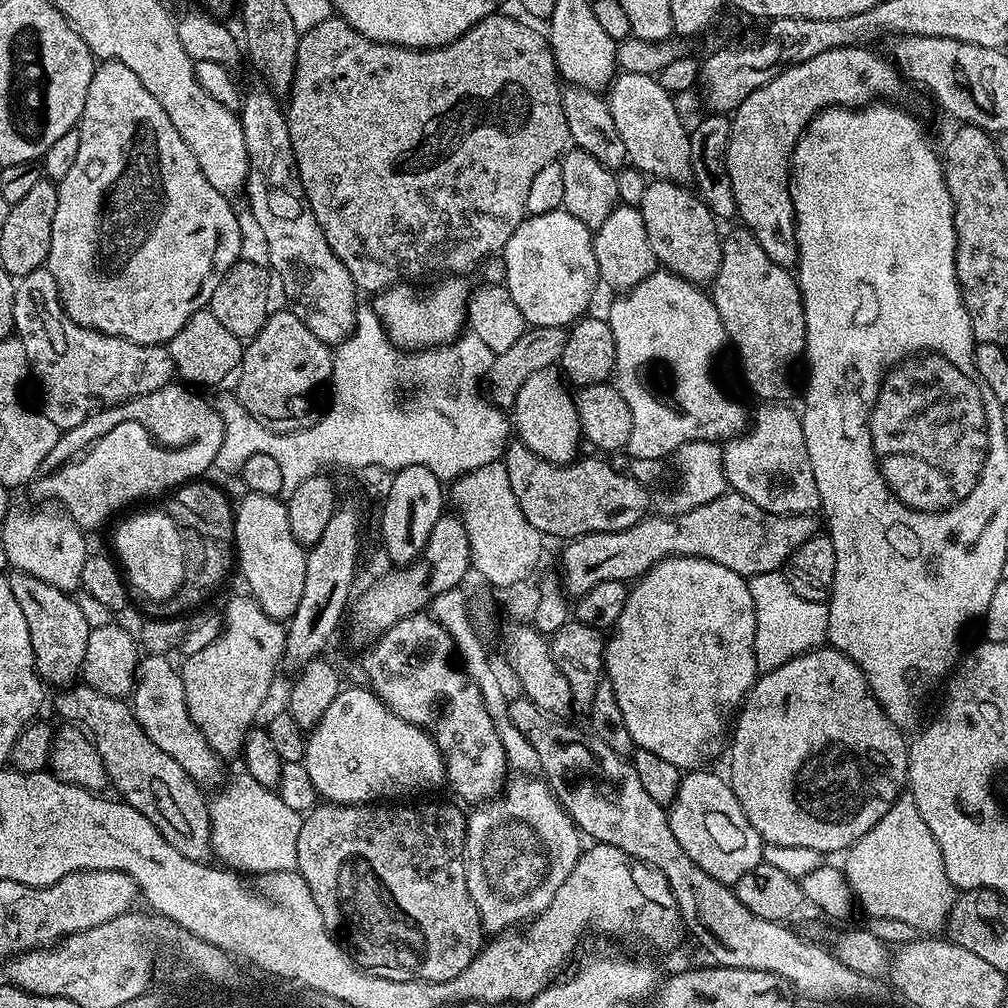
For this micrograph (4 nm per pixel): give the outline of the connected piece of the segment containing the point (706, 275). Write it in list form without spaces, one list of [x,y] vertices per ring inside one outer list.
[[[649,179],[645,193],[639,204],[642,222],[646,222],[646,238],[650,238],[650,250],[654,250],[657,261],[667,271],[685,276],[693,284],[707,285],[718,274],[722,262],[722,232],[719,232],[718,221],[712,212],[691,187],[675,184],[672,180]]]

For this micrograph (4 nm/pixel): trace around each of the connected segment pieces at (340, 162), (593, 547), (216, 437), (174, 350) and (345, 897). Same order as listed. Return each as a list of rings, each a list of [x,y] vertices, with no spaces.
[[[333,14],[329,16],[326,22],[318,22],[310,30],[302,33],[298,42],[298,58],[296,59],[296,69],[292,78],[292,90],[286,100],[286,115],[290,130],[290,142],[294,146],[294,158],[296,159],[296,169],[300,175],[300,181],[304,187],[304,197],[308,200],[308,205],[314,210],[314,218],[318,218],[318,226],[322,226],[322,234],[326,234],[326,242],[330,242],[330,250],[338,254],[338,258],[350,270],[350,278],[356,283],[357,289],[361,293],[372,292],[379,294],[386,288],[392,287],[393,284],[411,281],[411,276],[436,276],[432,278],[444,278],[449,274],[468,274],[475,264],[481,265],[489,258],[503,253],[506,242],[510,242],[510,234],[518,230],[520,223],[524,221],[528,207],[526,206],[526,197],[530,191],[530,186],[534,182],[534,177],[538,175],[546,166],[557,163],[563,157],[566,149],[569,147],[568,127],[566,126],[566,114],[562,110],[562,80],[557,73],[555,55],[551,52],[551,46],[548,37],[543,31],[535,32],[528,24],[523,24],[520,20],[515,20],[512,16],[500,16],[493,14],[482,18],[466,34],[462,34],[454,42],[450,42],[441,48],[403,48],[397,44],[383,44],[374,42],[358,30],[354,30],[345,20]]]
[[[731,490],[723,496],[714,498],[705,504],[694,506],[685,512],[675,514],[649,514],[639,520],[634,526],[626,530],[614,530],[613,532],[588,532],[585,536],[577,536],[569,539],[560,556],[560,572],[562,587],[569,597],[575,598],[586,594],[598,582],[610,582],[611,580],[635,581],[637,578],[650,571],[658,562],[662,562],[666,556],[697,556],[706,558],[710,562],[718,562],[726,566],[726,570],[734,570],[745,578],[775,572],[787,565],[788,557],[802,546],[810,537],[817,535],[816,516],[779,516],[773,512],[763,512],[750,498],[739,496]]]
[[[173,382],[167,384],[165,388],[147,392],[144,396],[135,396],[133,400],[128,400],[124,404],[101,407],[99,410],[93,411],[92,415],[87,416],[78,426],[67,429],[61,435],[60,440],[61,442],[88,442],[124,418],[138,420],[144,426],[152,428],[152,432],[158,432],[158,438],[162,438],[164,442],[172,442],[172,444],[186,442],[192,436],[198,438],[202,434],[204,464],[211,469],[215,462],[215,455],[218,454],[218,448],[222,443],[223,424],[222,419],[215,412],[213,401],[208,396],[199,396],[196,392],[199,391],[193,390],[183,383]]]
[[[211,310],[194,313],[186,322],[186,326],[182,326],[182,330],[178,330],[178,334],[174,334],[174,338],[168,341],[166,347],[175,375],[192,386],[223,385],[223,380],[239,369],[245,350],[241,337],[230,334],[230,330],[226,330],[226,326],[222,326],[222,322],[214,318]]]
[[[324,802],[312,808],[300,821],[298,862],[295,871],[299,872],[300,877],[306,882],[306,886],[310,886],[310,894],[314,894],[314,902],[318,906],[318,910],[322,910],[322,918],[326,922],[326,926],[347,945],[356,963],[364,971],[372,972],[378,978],[390,978],[391,980],[442,982],[462,974],[462,970],[466,970],[466,966],[470,966],[470,962],[486,943],[486,933],[478,914],[478,906],[474,906],[474,898],[470,898],[470,890],[466,886],[464,843],[466,842],[468,818],[463,807],[455,808],[452,804],[408,803],[412,802],[373,802],[371,804]]]

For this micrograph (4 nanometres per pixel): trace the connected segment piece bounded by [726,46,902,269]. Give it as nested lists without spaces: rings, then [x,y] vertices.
[[[857,46],[854,48],[835,48],[834,50],[826,50],[826,54],[814,54],[814,58],[810,58],[810,62],[802,62],[784,69],[782,74],[778,74],[778,78],[774,78],[770,82],[766,82],[766,86],[758,86],[758,90],[754,90],[754,94],[750,94],[750,98],[746,98],[731,113],[732,129],[730,130],[730,142],[726,150],[726,170],[730,174],[730,186],[734,186],[734,202],[736,203],[736,216],[741,220],[743,227],[749,228],[754,234],[754,238],[758,238],[758,246],[762,246],[762,250],[766,250],[766,255],[774,262],[778,262],[778,266],[791,269],[796,263],[796,215],[794,214],[794,206],[790,198],[790,186],[788,185],[788,170],[792,167],[792,151],[798,142],[798,138],[806,130],[806,126],[814,117],[820,115],[826,108],[835,106],[841,107],[859,107],[871,103],[875,98],[881,97],[880,94],[892,94],[899,90],[902,77],[895,64],[891,59],[879,56],[873,49],[868,46]]]

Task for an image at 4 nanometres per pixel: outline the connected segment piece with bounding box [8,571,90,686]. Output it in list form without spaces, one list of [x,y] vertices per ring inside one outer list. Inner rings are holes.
[[[13,571],[8,576],[10,590],[26,614],[26,626],[30,629],[30,646],[34,646],[36,672],[45,685],[68,686],[81,675],[86,658],[86,642],[90,631],[82,610],[78,610],[76,596],[34,578],[34,574]]]

